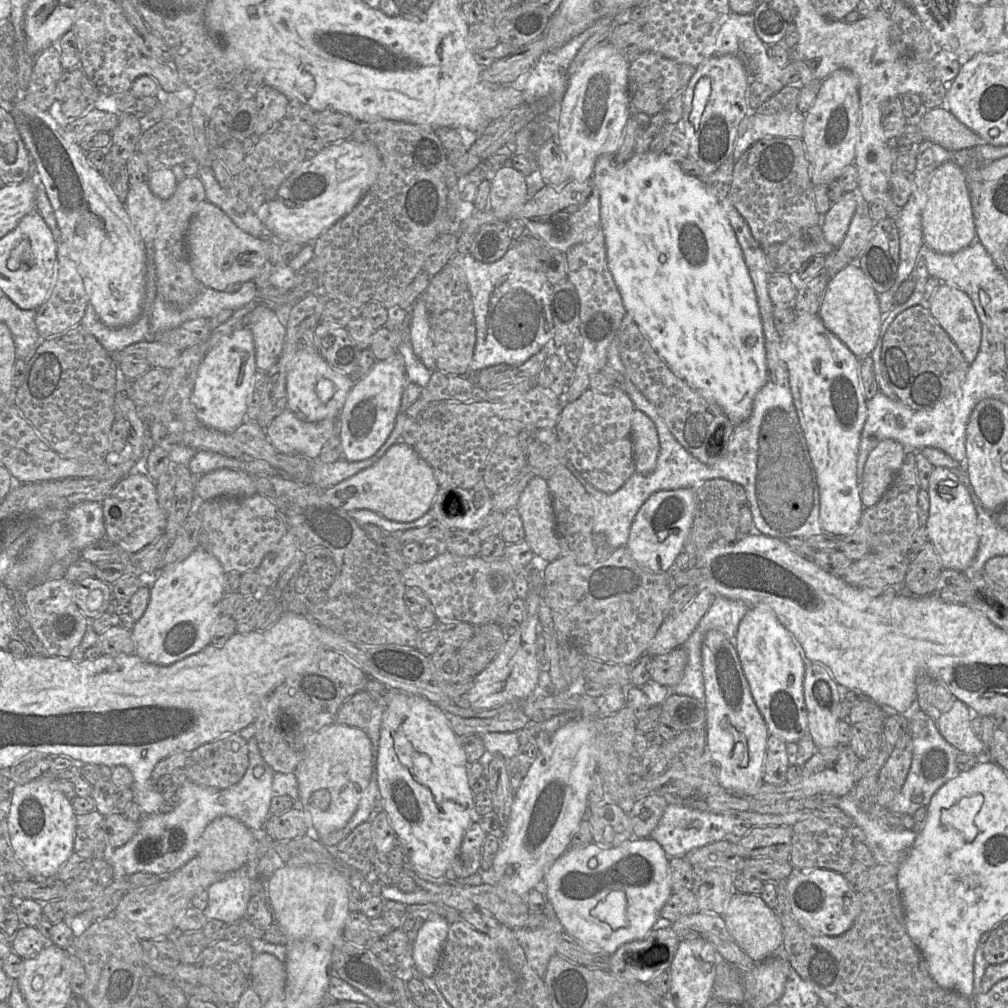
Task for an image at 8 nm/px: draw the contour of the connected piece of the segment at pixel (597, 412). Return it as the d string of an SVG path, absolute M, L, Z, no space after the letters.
M588 388L575 401L565 403L556 424L556 434L569 462L596 489L611 494L636 472L631 441L634 403L623 390L599 393Z

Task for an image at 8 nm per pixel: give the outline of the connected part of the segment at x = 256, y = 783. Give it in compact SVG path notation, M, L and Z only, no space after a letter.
M255 738L246 740L249 765L243 778L226 789L198 785L187 779L181 786L181 801L168 814L145 815L138 831L123 846L109 851L108 862L113 868L113 880L127 879L135 873L171 874L197 856L197 841L203 831L218 817L232 817L251 831L264 831L270 816L270 802L274 796L274 771L264 761Z

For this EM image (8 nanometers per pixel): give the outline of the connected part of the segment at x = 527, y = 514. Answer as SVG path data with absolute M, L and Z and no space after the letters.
M541 476L533 477L522 491L516 507L523 523L525 541L534 553L533 564L541 568L545 561L551 562L558 558L561 549L547 480Z

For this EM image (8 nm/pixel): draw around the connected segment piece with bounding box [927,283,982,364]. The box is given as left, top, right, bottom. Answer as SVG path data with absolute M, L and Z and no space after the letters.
M942 283L928 301L927 308L961 351L966 362L971 364L978 354L982 331L979 317L970 297L962 290Z

